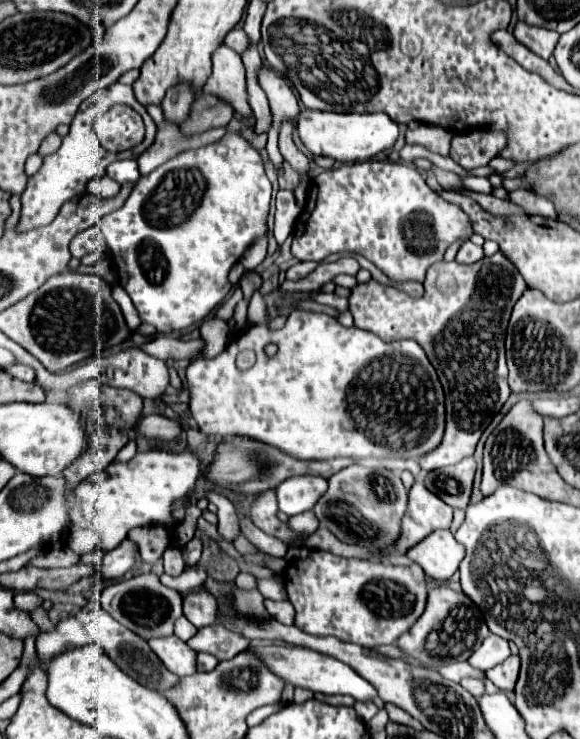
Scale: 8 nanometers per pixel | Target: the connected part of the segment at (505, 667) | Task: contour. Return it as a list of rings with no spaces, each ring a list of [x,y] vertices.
[[[509,656],[505,662],[485,672],[485,676],[503,692],[509,692],[515,688],[517,674],[519,674],[519,656]]]

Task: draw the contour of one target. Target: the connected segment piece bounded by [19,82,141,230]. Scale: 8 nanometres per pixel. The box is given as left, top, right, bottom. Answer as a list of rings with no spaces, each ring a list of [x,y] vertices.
[[[111,84],[109,88],[105,90],[97,90],[91,98],[87,98],[81,106],[81,110],[75,114],[73,122],[71,122],[71,128],[69,128],[69,134],[63,138],[63,144],[57,152],[49,154],[43,158],[43,166],[37,170],[37,174],[33,174],[27,182],[27,188],[25,192],[21,194],[21,218],[19,218],[19,230],[31,230],[31,228],[37,228],[37,226],[43,226],[43,224],[49,224],[59,208],[71,200],[73,196],[85,192],[87,188],[87,182],[93,180],[95,176],[103,176],[107,172],[107,166],[115,160],[121,158],[121,154],[115,154],[115,152],[107,152],[97,134],[95,134],[95,118],[101,116],[103,112],[107,112],[111,106],[115,104],[127,104],[127,106],[141,106],[133,94],[133,88],[131,86],[125,86],[125,84]]]

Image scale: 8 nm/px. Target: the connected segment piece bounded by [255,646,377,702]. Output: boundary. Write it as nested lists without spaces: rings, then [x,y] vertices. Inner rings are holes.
[[[259,646],[255,648],[255,652],[279,678],[291,682],[293,686],[301,686],[323,694],[347,694],[361,702],[371,702],[377,696],[377,690],[371,686],[371,682],[361,678],[351,666],[321,652],[297,646]]]

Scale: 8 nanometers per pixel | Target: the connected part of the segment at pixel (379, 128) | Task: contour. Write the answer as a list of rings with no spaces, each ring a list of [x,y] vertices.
[[[303,108],[299,112],[299,136],[301,136],[301,142],[307,146],[307,150],[311,154],[317,154],[317,156],[329,156],[337,162],[365,162],[365,160],[371,160],[373,156],[377,156],[379,152],[387,152],[395,146],[397,142],[397,122],[387,118],[387,114],[383,112],[377,112],[377,114],[337,114],[337,112],[319,112],[319,110],[307,110]]]

